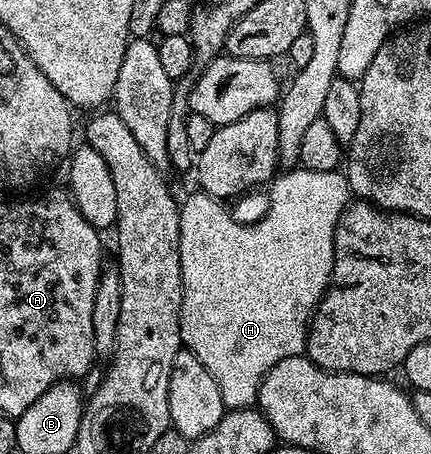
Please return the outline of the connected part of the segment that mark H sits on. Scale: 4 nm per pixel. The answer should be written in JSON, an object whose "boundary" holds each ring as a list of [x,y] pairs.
{"boundary":[[[301,167],[291,168],[289,171],[283,172],[281,175],[275,176],[274,180],[269,182],[270,189],[270,206],[266,209],[266,214],[259,221],[254,221],[251,225],[241,225],[228,210],[225,209],[223,202],[216,197],[210,197],[201,191],[195,191],[185,202],[181,202],[178,210],[178,218],[180,219],[180,271],[182,272],[182,310],[180,311],[180,335],[185,348],[189,349],[192,355],[196,355],[196,359],[200,359],[200,363],[204,363],[204,368],[208,370],[208,375],[212,375],[212,379],[216,379],[216,387],[220,387],[220,399],[225,403],[227,410],[231,409],[248,409],[257,402],[258,388],[260,383],[268,375],[268,371],[272,371],[272,367],[276,367],[276,363],[280,363],[280,359],[288,359],[289,357],[301,357],[306,352],[306,336],[310,334],[310,319],[314,316],[314,310],[318,304],[322,302],[322,297],[326,294],[326,289],[330,286],[330,276],[334,270],[334,240],[336,239],[336,223],[340,223],[340,215],[345,211],[347,205],[351,204],[352,194],[350,184],[346,178],[345,172],[333,169],[332,171],[312,171]]]}

